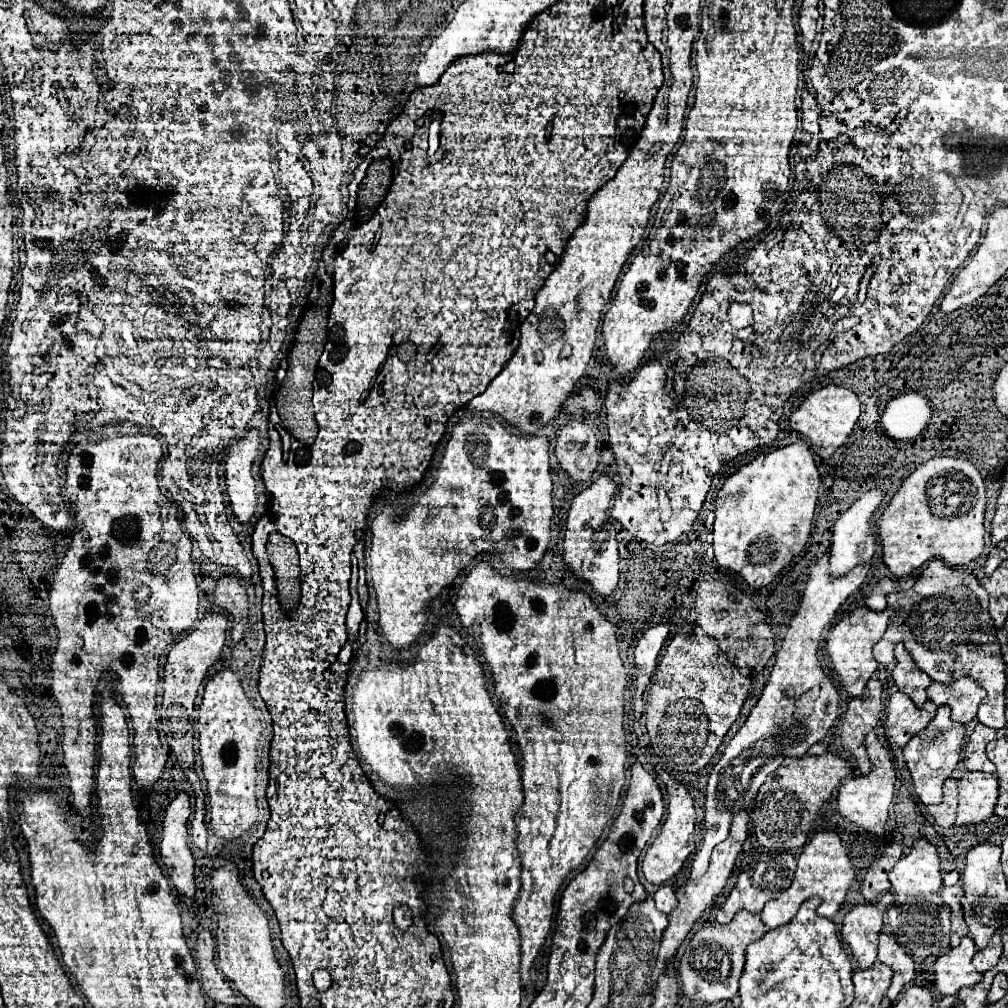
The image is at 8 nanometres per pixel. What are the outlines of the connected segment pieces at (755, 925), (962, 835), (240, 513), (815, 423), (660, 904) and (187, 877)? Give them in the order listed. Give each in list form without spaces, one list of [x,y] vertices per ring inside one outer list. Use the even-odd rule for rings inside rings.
[[[740,910],[730,924],[724,926],[706,926],[700,928],[684,948],[680,958],[678,976],[682,982],[682,992],[692,1002],[712,1004],[718,1000],[730,1000],[738,994],[738,978],[744,970],[746,946],[758,938],[762,938],[766,926],[762,924],[758,914]]]
[[[962,826],[962,828],[948,828],[944,832],[944,842],[950,850],[950,854],[954,856],[956,860],[956,870],[962,874],[964,870],[964,856],[966,856],[966,850],[970,850],[972,846],[978,846],[978,840],[972,840],[970,844],[970,828],[968,826]]]
[[[250,430],[242,440],[238,440],[230,454],[226,454],[220,470],[220,488],[230,496],[232,512],[240,522],[248,522],[258,508],[256,496],[256,480],[252,474],[258,446],[262,438],[258,430]]]
[[[824,386],[812,394],[808,394],[802,404],[792,412],[790,416],[790,426],[804,434],[810,440],[812,450],[820,456],[820,458],[830,458],[848,438],[848,434],[852,432],[856,420],[860,418],[860,400],[858,396],[842,386]]]
[[[660,886],[656,892],[654,892],[654,902],[656,902],[656,908],[664,914],[670,914],[674,912],[674,908],[678,906],[678,898],[676,898],[676,888],[674,886]]]
[[[180,792],[164,814],[164,830],[160,842],[160,856],[166,872],[184,896],[194,896],[194,856],[188,842],[188,816],[190,816],[190,796]]]

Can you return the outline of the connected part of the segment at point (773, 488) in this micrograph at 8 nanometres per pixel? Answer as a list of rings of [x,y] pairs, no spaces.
[[[796,440],[784,448],[772,450],[770,454],[760,454],[750,464],[742,466],[736,474],[732,474],[724,486],[720,488],[714,506],[714,556],[720,566],[726,566],[738,572],[752,588],[764,588],[772,582],[772,578],[784,568],[782,556],[786,556],[786,540],[796,540],[796,556],[802,552],[808,536],[810,524],[818,500],[818,484],[820,474],[814,464],[814,456],[804,440]]]

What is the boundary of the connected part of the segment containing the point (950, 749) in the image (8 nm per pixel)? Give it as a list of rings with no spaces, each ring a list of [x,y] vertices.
[[[940,706],[932,722],[904,746],[906,766],[912,774],[914,790],[922,804],[938,804],[942,800],[942,782],[956,768],[962,748],[964,748],[964,724],[952,722],[948,706]]]

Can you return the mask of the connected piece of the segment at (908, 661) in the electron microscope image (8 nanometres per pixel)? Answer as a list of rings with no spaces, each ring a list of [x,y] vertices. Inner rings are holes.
[[[896,644],[896,668],[892,670],[894,684],[900,692],[908,694],[916,706],[922,706],[926,698],[926,686],[930,686],[930,676],[916,666],[916,662],[910,658],[908,650],[902,644]]]

